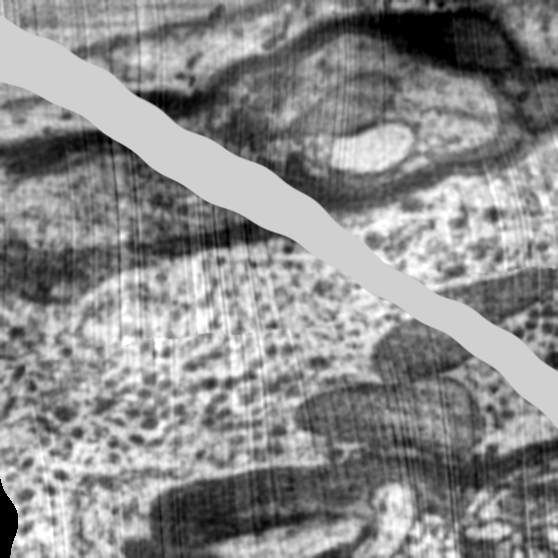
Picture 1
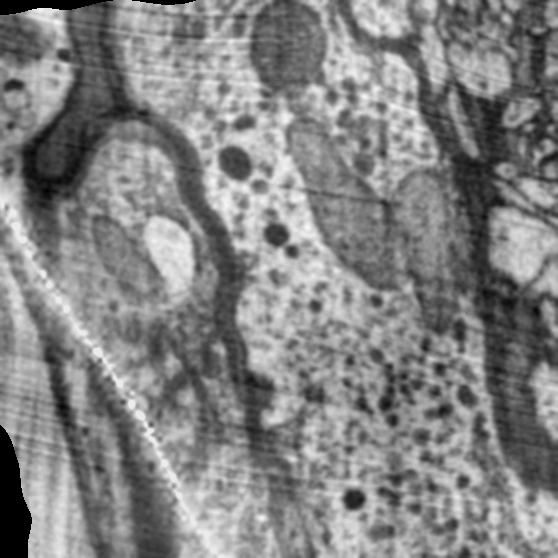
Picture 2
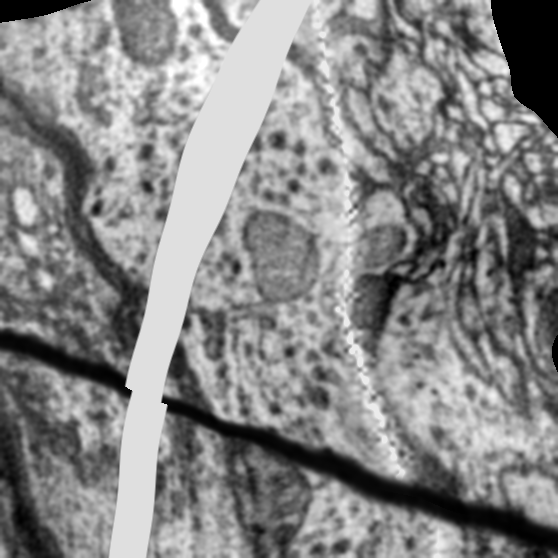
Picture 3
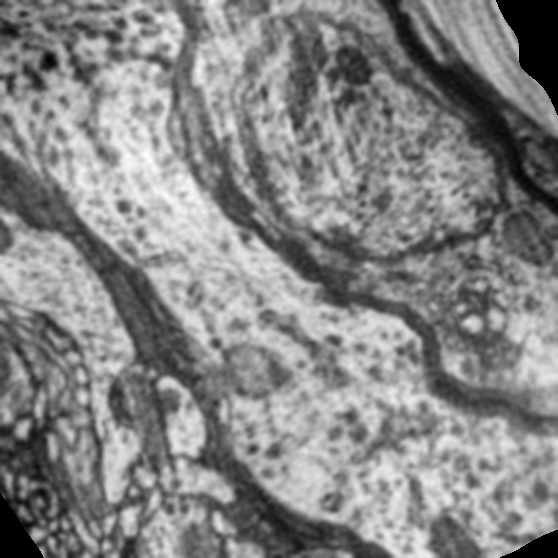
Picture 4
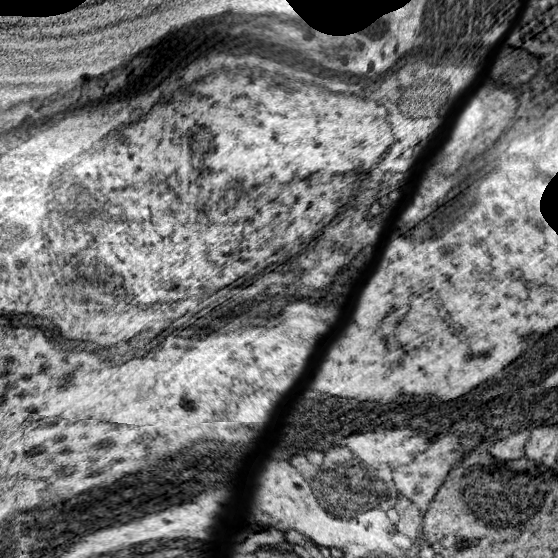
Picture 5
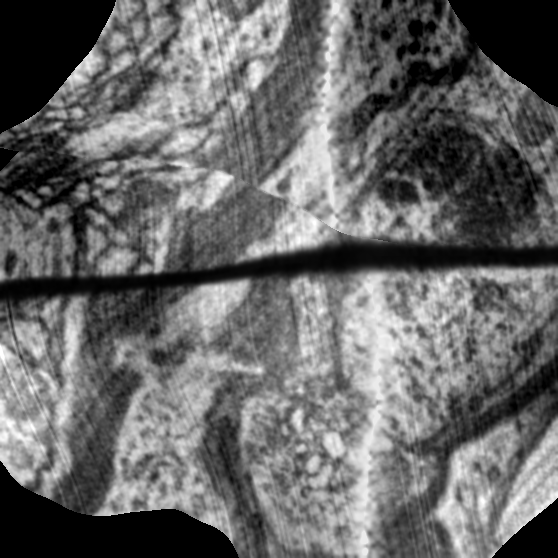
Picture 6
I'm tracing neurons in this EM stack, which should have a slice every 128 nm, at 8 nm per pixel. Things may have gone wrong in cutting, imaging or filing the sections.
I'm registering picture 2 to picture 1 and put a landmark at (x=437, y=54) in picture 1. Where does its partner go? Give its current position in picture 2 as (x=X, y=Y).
(x=69, y=192)

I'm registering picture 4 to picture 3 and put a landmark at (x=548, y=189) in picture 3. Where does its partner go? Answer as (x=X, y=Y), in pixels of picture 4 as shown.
(x=31, y=497)

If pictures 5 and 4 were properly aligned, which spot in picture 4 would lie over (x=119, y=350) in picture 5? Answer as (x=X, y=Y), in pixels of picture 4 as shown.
(x=178, y=141)

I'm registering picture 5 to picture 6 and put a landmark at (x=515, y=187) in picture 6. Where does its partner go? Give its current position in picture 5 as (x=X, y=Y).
(x=54, y=212)

